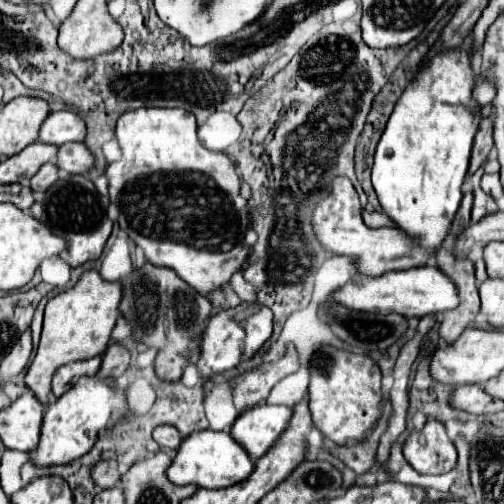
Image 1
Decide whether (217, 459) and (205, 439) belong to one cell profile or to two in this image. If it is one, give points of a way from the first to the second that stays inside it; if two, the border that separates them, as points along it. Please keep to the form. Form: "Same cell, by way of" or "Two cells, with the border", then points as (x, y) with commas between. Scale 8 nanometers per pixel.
Same cell, by way of (217, 445)

